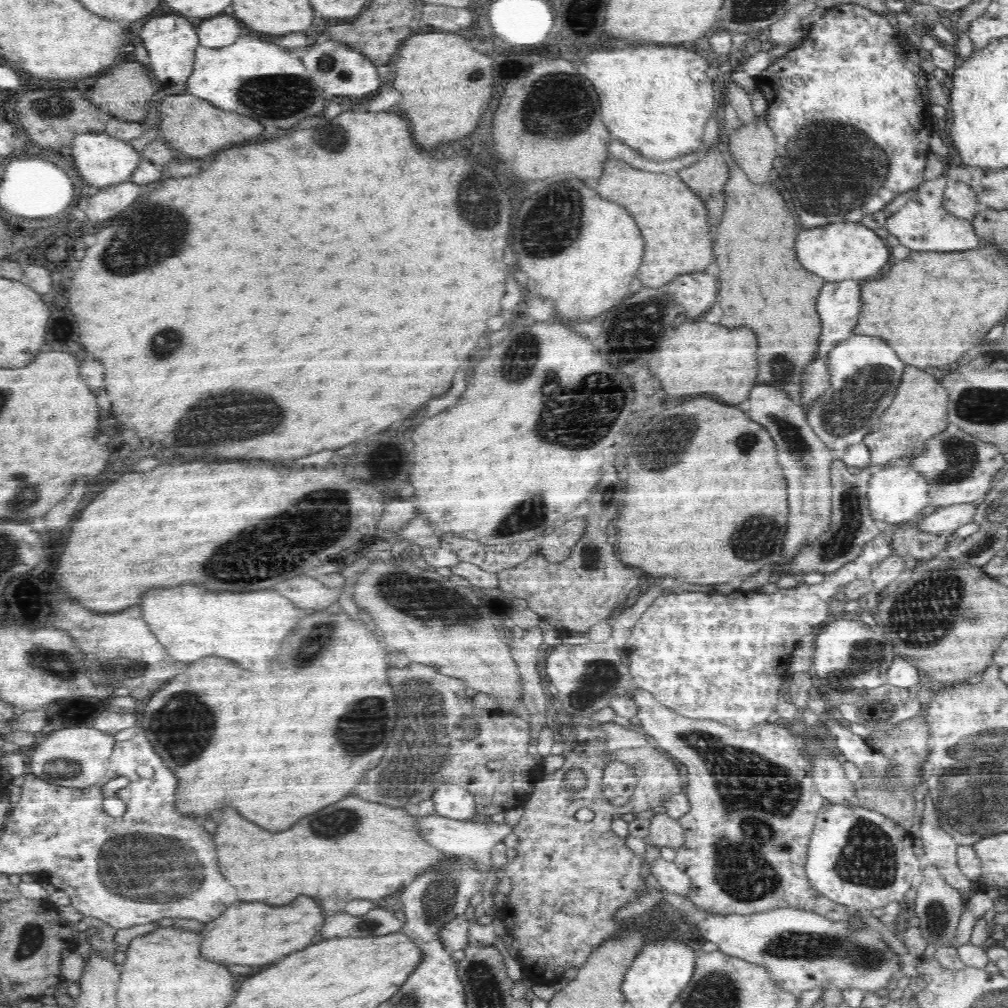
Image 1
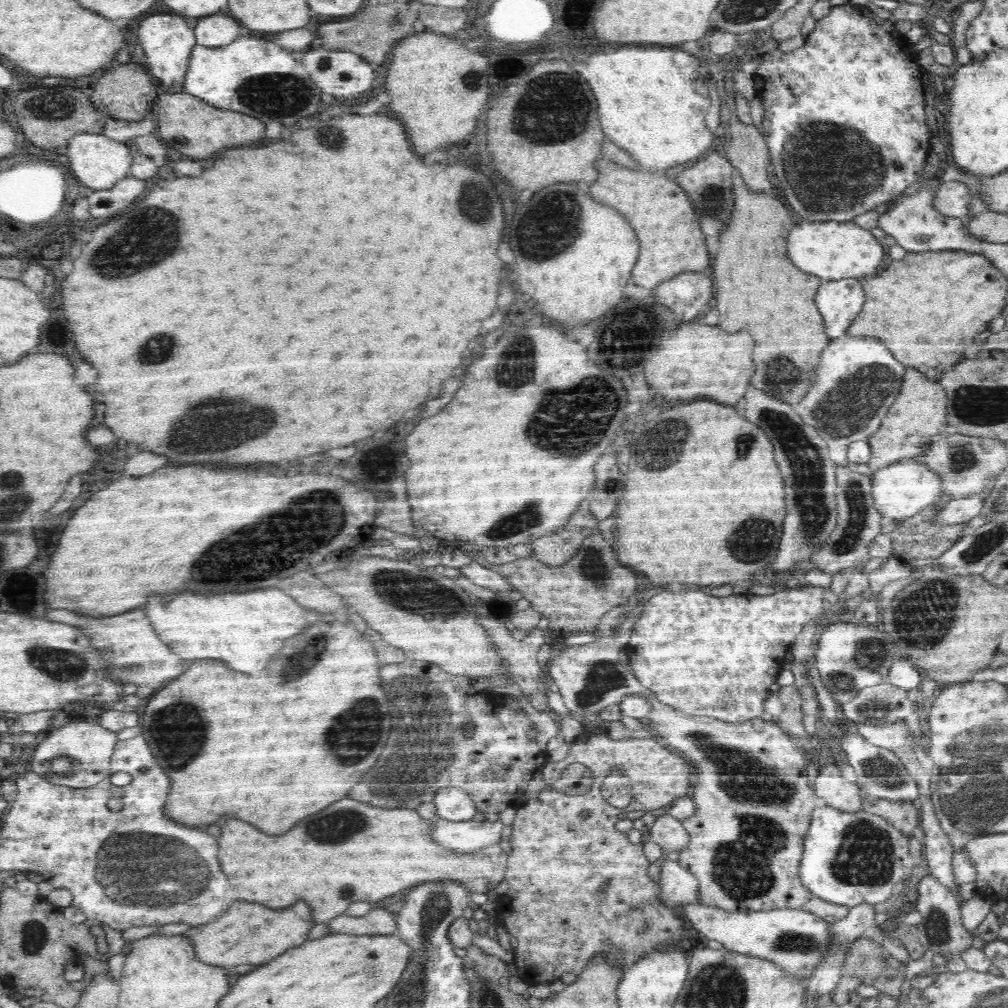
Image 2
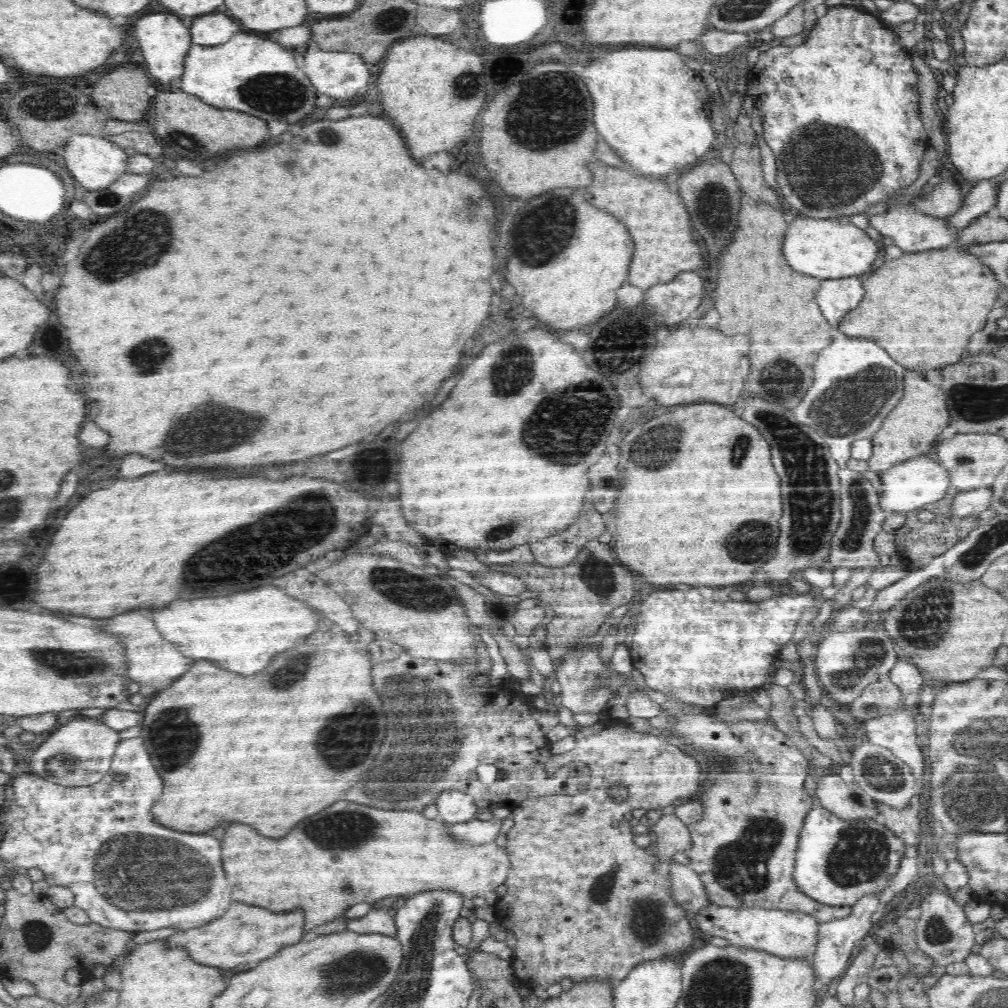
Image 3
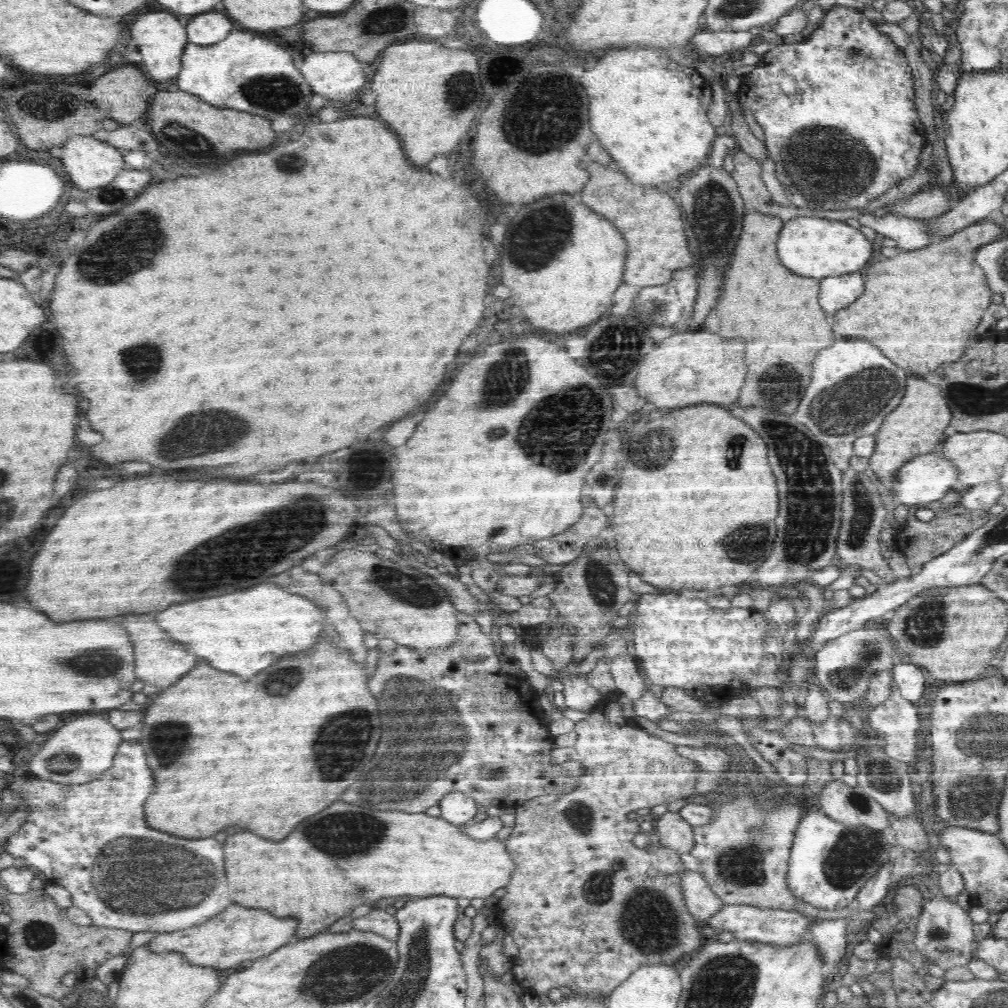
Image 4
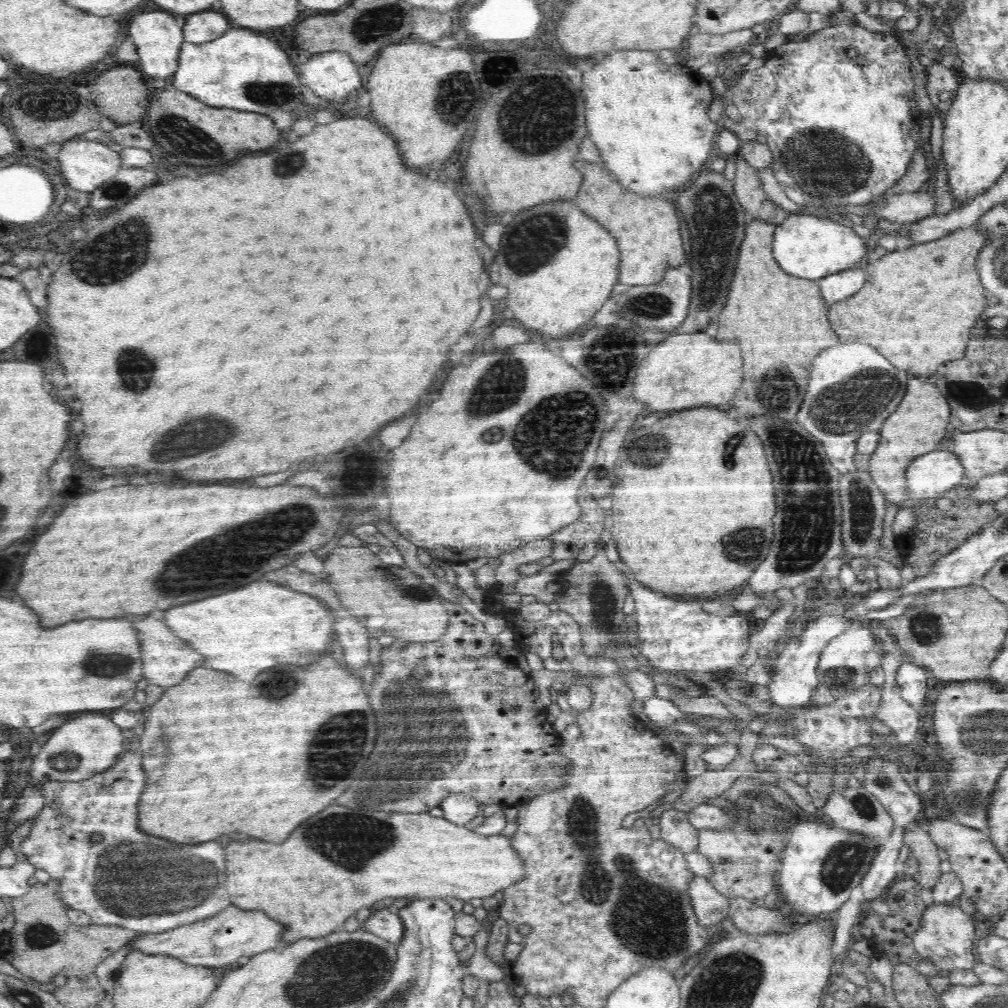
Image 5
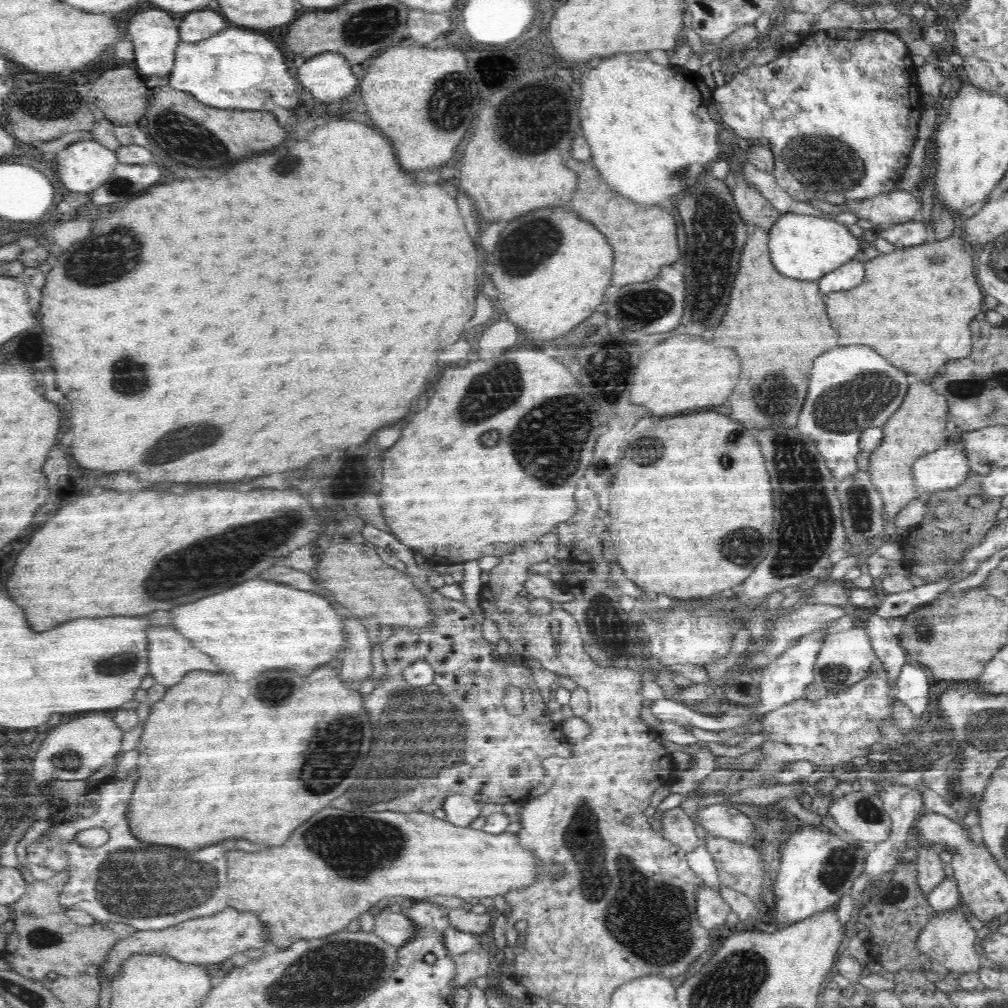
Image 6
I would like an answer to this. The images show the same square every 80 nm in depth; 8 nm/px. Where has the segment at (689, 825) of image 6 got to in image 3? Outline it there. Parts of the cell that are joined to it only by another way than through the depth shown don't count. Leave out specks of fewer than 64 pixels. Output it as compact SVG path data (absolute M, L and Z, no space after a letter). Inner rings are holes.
M674 813L662 815L652 826L651 835L657 844L655 854L658 860L684 852L693 843L687 825Z

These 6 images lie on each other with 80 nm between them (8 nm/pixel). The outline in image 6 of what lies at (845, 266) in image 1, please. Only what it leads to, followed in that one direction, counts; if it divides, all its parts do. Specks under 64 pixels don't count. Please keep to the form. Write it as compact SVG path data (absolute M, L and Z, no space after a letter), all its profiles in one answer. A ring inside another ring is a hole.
M783 214L770 228L768 238L772 264L789 279L817 281L846 262L861 258L862 253L859 238L854 237L848 227L813 215Z

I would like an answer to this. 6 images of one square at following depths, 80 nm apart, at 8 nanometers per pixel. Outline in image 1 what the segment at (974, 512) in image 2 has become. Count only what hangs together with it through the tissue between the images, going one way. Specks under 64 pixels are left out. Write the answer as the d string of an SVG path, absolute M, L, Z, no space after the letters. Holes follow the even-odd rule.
M956 504L945 508L935 510L928 516L924 517L924 522L920 524L920 530L922 532L930 532L930 534L938 534L938 532L950 532L950 530L956 530L968 522L972 522L972 516L977 508L978 504Z

